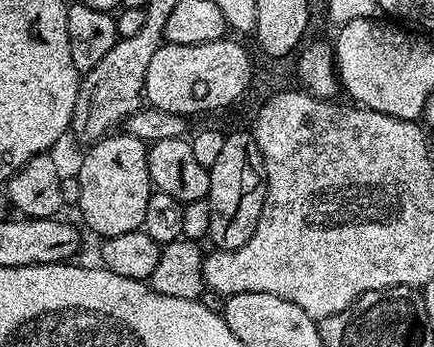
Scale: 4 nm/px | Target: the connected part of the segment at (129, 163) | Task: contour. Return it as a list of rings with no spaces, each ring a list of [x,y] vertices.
[[[112,133],[90,144],[79,163],[77,174],[81,181],[81,197],[77,210],[83,214],[82,226],[103,239],[117,237],[117,233],[138,231],[145,221],[145,209],[152,193],[148,144],[126,133]]]

